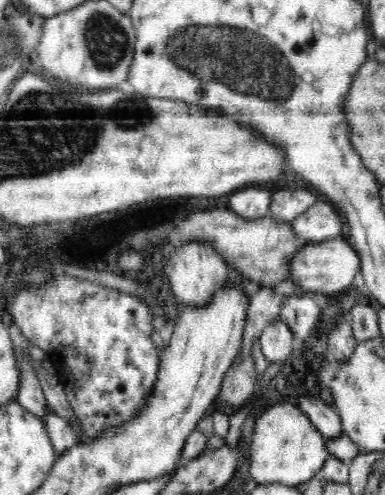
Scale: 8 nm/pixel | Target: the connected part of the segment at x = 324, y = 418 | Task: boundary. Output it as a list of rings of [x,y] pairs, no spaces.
[[[300,396],[297,406],[302,412],[316,425],[318,431],[324,440],[338,438],[343,428],[341,425],[340,415],[335,405],[328,405],[318,398],[318,396]]]

